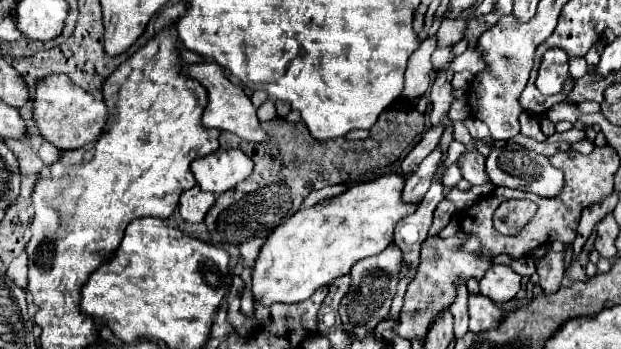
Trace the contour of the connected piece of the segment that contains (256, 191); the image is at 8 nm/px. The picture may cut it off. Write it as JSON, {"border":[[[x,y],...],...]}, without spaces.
{"border":[[[398,101],[378,117],[376,125],[370,129],[372,137],[364,141],[316,141],[314,137],[310,137],[302,121],[286,123],[284,119],[272,119],[268,123],[262,123],[262,129],[274,143],[248,143],[242,139],[234,139],[234,135],[226,131],[220,133],[220,147],[242,149],[254,161],[254,171],[250,177],[246,177],[246,181],[242,181],[242,185],[218,195],[214,207],[204,219],[212,241],[218,247],[234,245],[234,241],[242,245],[256,237],[264,239],[272,229],[284,223],[286,217],[292,217],[300,209],[304,197],[314,189],[336,183],[356,185],[366,177],[378,175],[386,169],[386,165],[394,165],[394,161],[398,161],[414,143],[414,139],[424,131],[424,115],[414,111],[412,103]]]}

